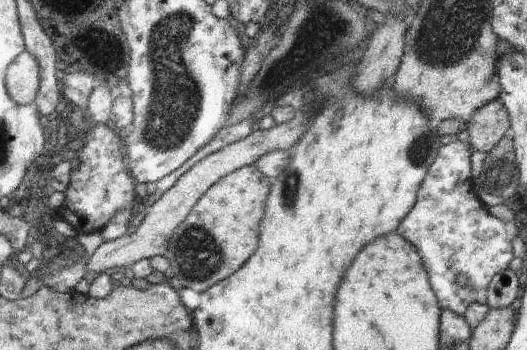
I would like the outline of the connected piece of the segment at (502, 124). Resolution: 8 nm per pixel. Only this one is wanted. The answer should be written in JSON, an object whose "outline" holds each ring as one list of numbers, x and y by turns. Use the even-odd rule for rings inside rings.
{"outline":[[498,98,478,108,466,126,467,142,471,149,486,154,500,140,509,134,508,115]]}

